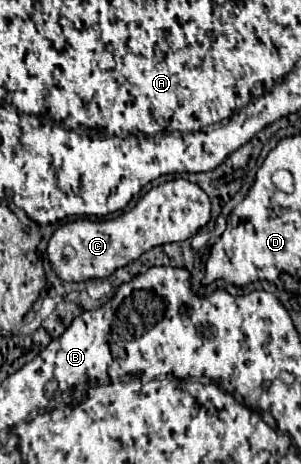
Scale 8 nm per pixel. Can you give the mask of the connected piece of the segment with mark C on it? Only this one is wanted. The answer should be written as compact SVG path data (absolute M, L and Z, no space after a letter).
M173 179L153 187L137 201L131 211L123 213L121 217L109 221L79 219L61 225L49 239L47 257L53 271L63 281L105 279L119 267L125 267L141 253L157 245L193 237L201 227L209 223L209 211L211 199L199 185L185 179Z

